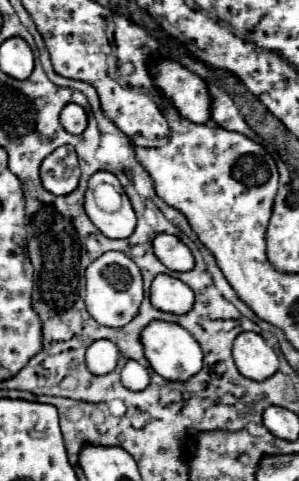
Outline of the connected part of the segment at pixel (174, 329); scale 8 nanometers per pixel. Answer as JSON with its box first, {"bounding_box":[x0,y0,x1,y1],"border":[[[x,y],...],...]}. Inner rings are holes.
{"bounding_box":[141,321,203,381],"border":[[[153,321],[141,333],[141,343],[145,347],[145,357],[149,359],[153,371],[167,381],[187,381],[203,369],[203,351],[201,345],[179,325]]]}

